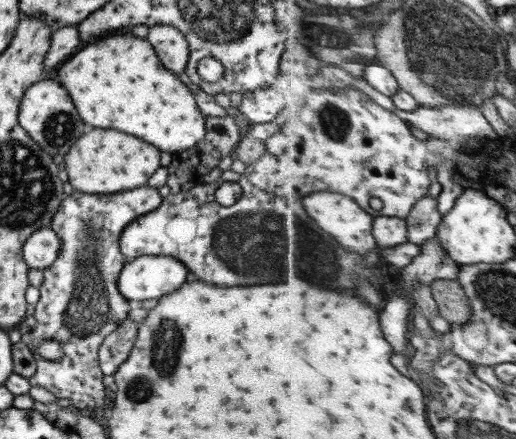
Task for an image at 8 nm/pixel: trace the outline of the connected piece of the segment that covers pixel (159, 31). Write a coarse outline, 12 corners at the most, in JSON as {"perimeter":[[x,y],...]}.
{"perimeter":[[170,25],[147,29],[162,65],[184,71],[188,44]]}

